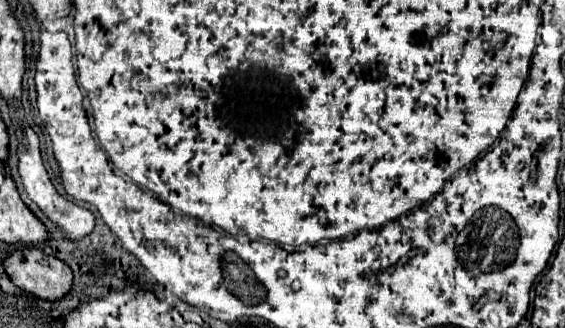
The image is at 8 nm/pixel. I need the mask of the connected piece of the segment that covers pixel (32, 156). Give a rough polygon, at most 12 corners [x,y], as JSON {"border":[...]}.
{"border":[[20,145],[30,197],[68,239],[94,229],[94,215],[56,191],[40,145]]}

